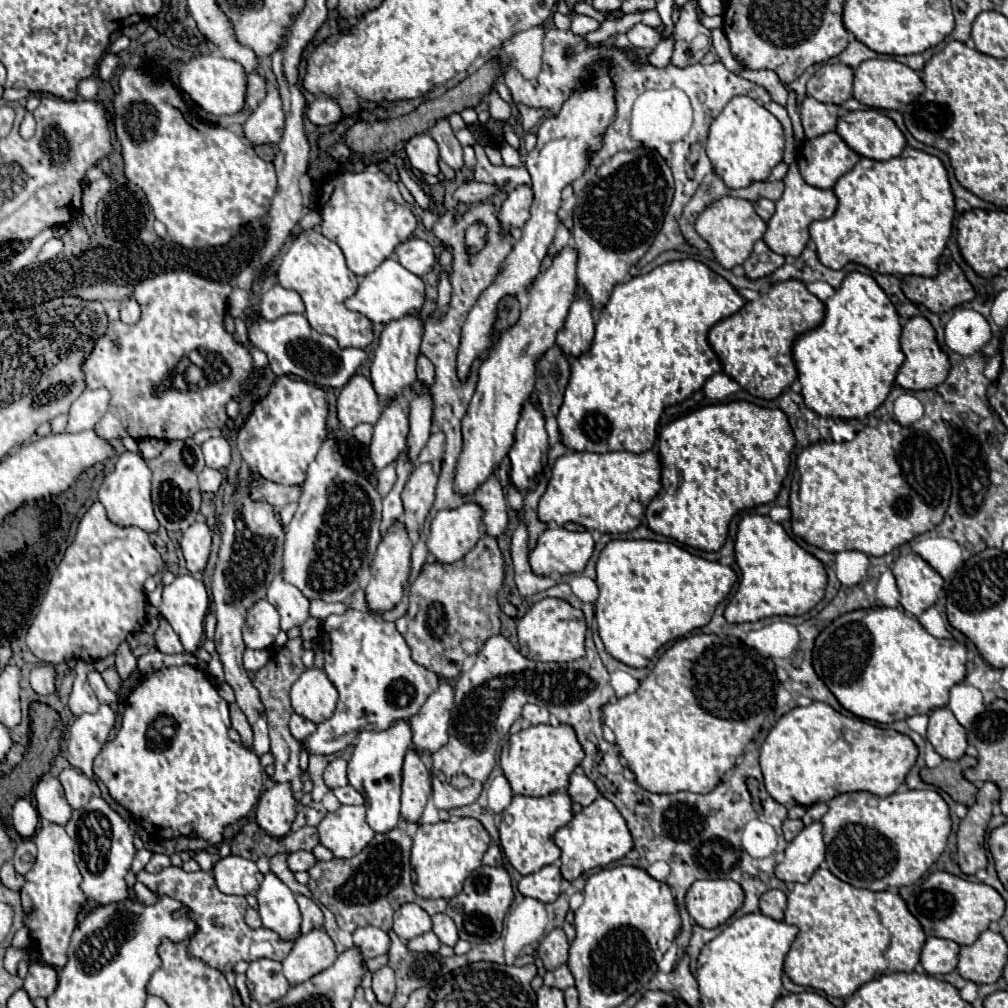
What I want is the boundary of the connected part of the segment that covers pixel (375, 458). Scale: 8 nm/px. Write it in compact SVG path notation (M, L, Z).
M392 401L384 407L378 423L374 425L374 437L370 443L370 459L374 469L380 471L406 449L408 437L408 415L402 411L398 401Z

